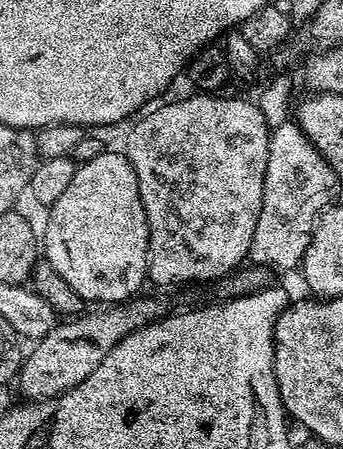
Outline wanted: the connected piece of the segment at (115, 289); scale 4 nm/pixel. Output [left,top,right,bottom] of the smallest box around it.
[41,149,148,305]

